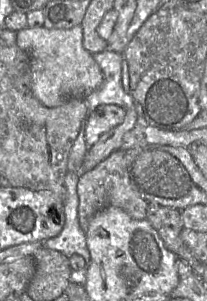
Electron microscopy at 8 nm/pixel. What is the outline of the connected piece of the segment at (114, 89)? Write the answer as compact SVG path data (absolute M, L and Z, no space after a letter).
M106 49L93 54L103 74L103 84L86 98L88 113L98 106L113 104L123 109L136 109L138 123L142 123L142 107L130 95L128 63L122 54Z

